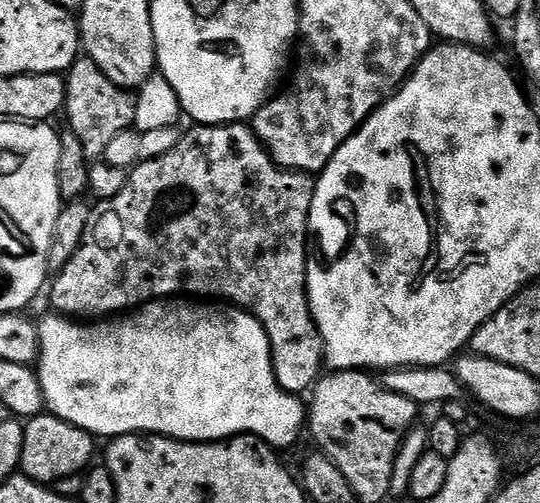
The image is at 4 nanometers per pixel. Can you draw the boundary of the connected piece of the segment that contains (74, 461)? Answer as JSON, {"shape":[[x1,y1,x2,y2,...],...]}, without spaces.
{"shape":[[51,414,33,416,24,424,20,472,28,479,45,486,55,485,57,480,67,476,81,475,93,463,91,460,96,452,95,443,97,444,97,441,91,432,82,430,62,418]]}

